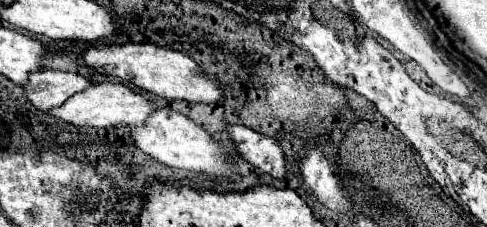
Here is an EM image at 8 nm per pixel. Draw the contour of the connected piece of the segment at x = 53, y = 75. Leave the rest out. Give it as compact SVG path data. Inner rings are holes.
M37 71L29 73L29 81L23 85L27 101L39 109L49 111L51 107L61 105L71 95L87 89L91 81L77 73L65 71Z

